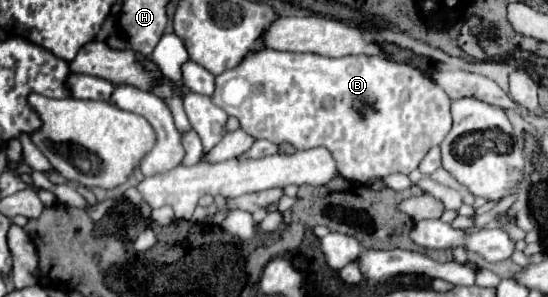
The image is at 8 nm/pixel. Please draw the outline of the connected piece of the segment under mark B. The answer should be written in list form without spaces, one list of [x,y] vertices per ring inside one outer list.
[[[272,49],[250,51],[234,69],[214,79],[212,101],[240,121],[240,129],[254,139],[268,139],[276,145],[292,143],[296,149],[326,147],[344,179],[368,183],[390,173],[408,175],[424,155],[444,141],[452,127],[452,99],[430,77],[410,65],[390,61],[382,55],[322,57],[314,53],[284,53]]]

